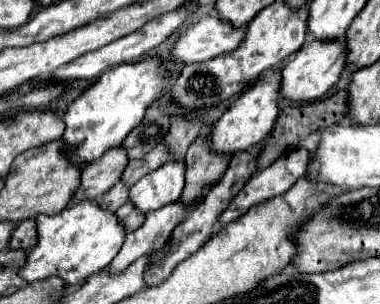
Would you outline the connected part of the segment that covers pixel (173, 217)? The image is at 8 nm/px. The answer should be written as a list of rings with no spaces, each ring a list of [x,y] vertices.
[[[179,200],[175,204],[167,204],[167,208],[159,208],[159,212],[151,212],[141,228],[127,234],[119,254],[109,264],[109,270],[121,272],[139,256],[163,248],[163,244],[167,244],[167,236],[171,236],[171,232],[175,230],[175,224],[179,224],[183,216],[189,216],[189,212],[191,210],[183,208]]]

